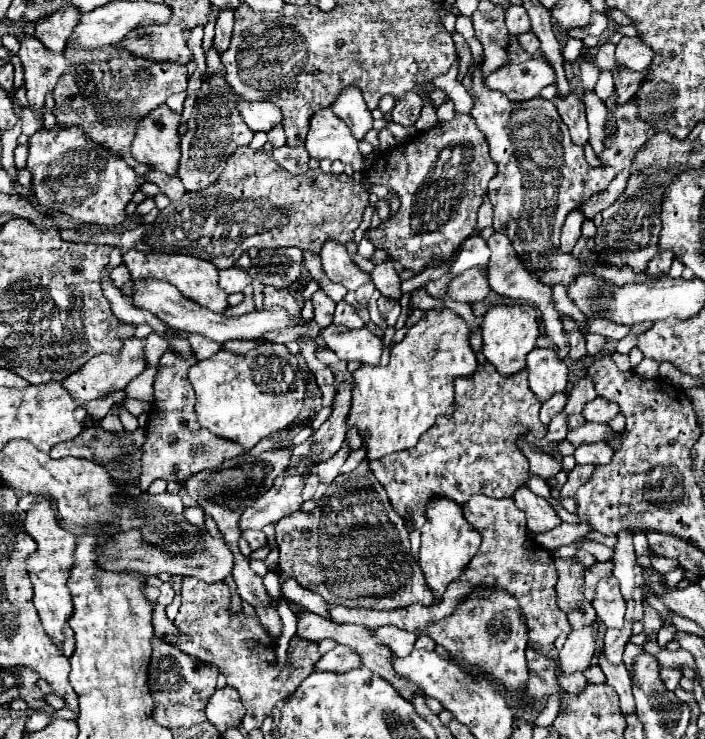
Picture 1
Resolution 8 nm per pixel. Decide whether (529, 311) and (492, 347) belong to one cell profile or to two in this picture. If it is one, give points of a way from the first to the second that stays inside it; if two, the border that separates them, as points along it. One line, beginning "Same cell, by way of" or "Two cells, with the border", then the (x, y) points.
Same cell, by way of (496, 351)

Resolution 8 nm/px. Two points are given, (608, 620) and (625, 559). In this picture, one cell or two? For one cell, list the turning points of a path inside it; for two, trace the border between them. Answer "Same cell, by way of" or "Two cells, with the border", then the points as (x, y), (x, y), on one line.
Two cells, with the border (613, 576), (618, 580), (622, 595), (624, 596), (624, 599), (626, 599), (626, 616), (628, 617), (628, 621)

